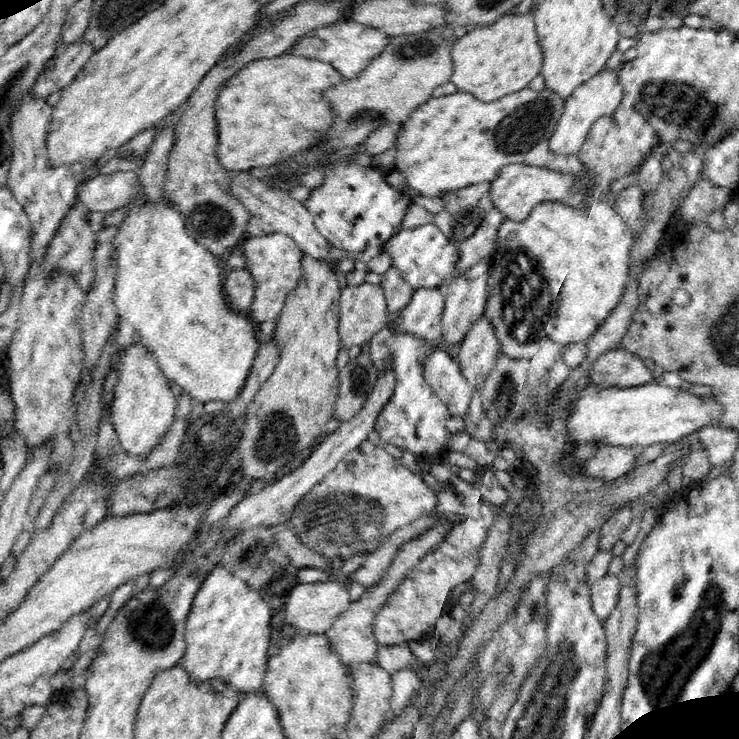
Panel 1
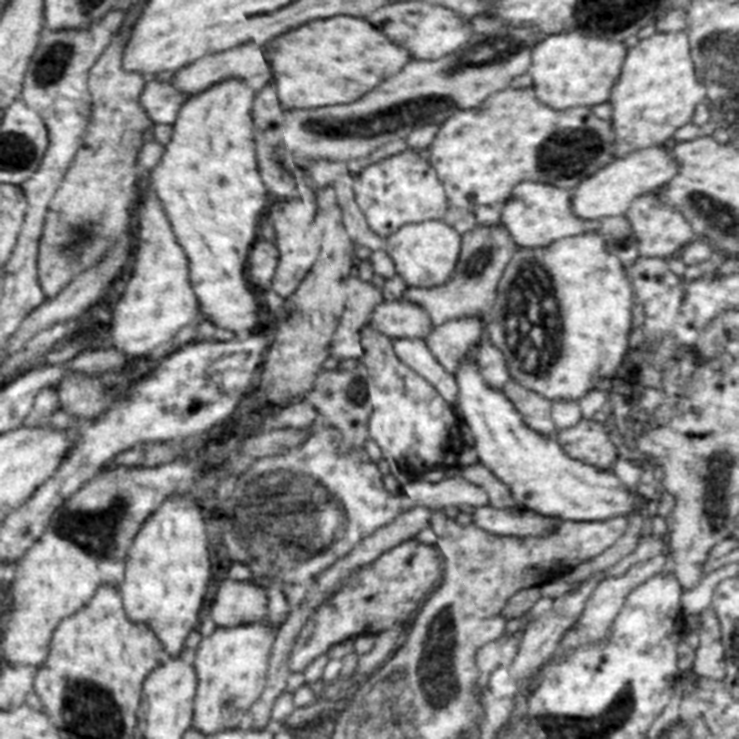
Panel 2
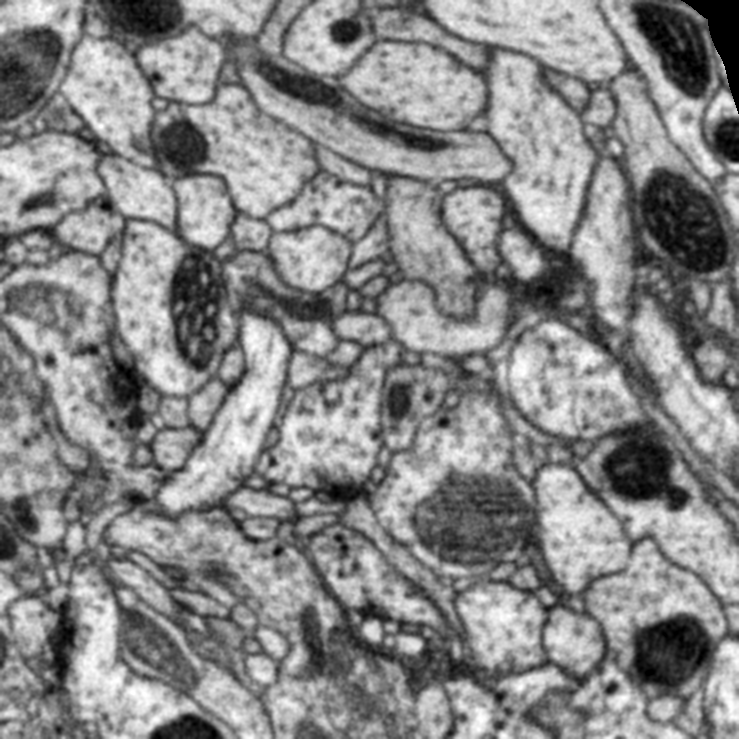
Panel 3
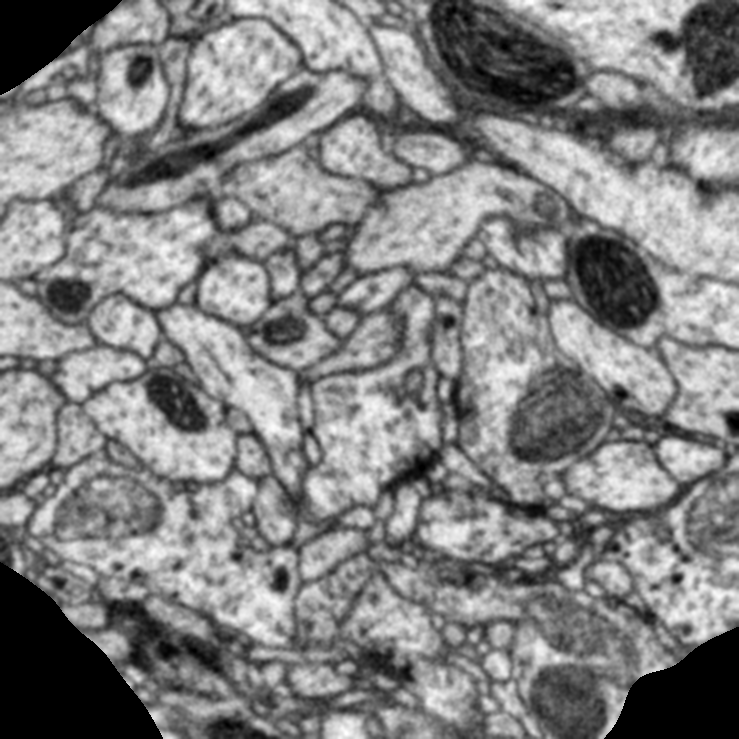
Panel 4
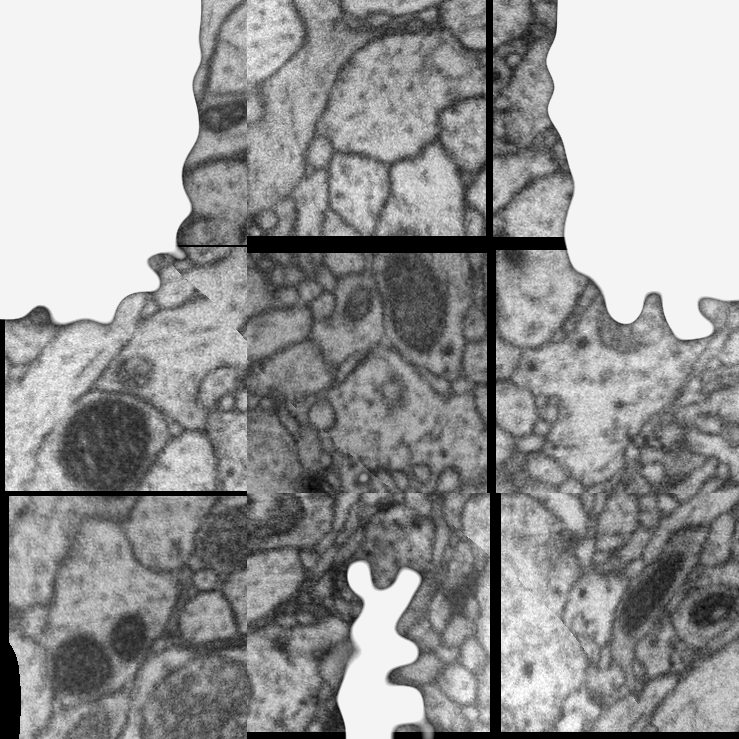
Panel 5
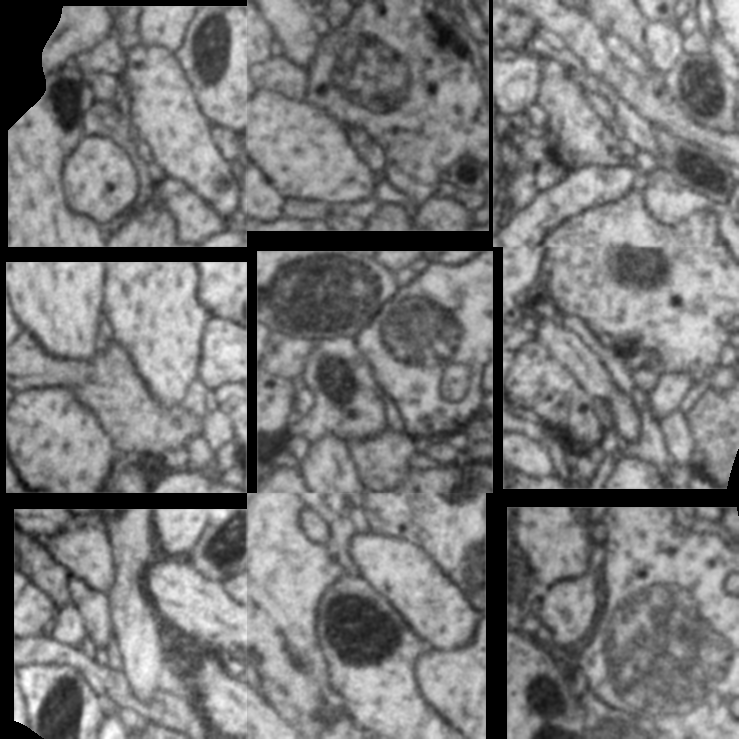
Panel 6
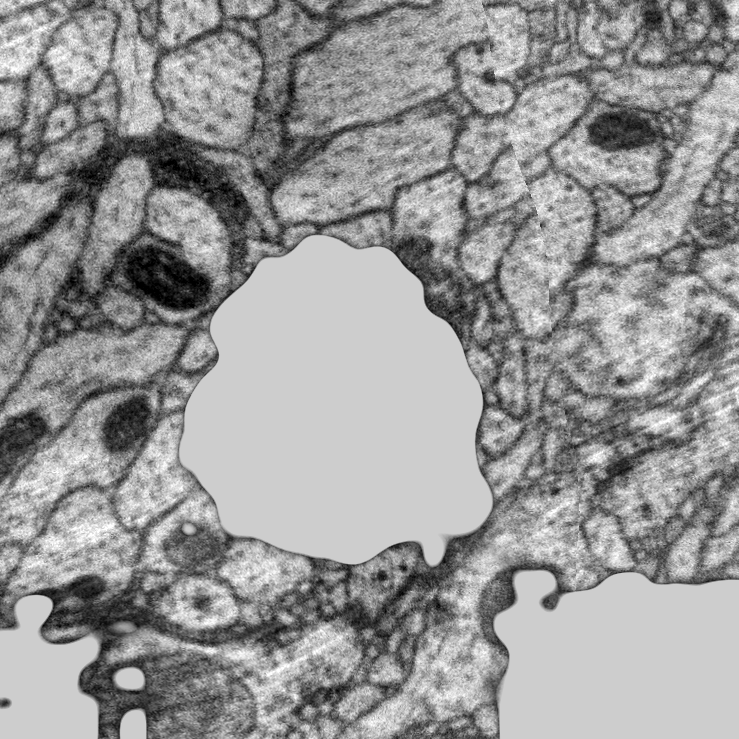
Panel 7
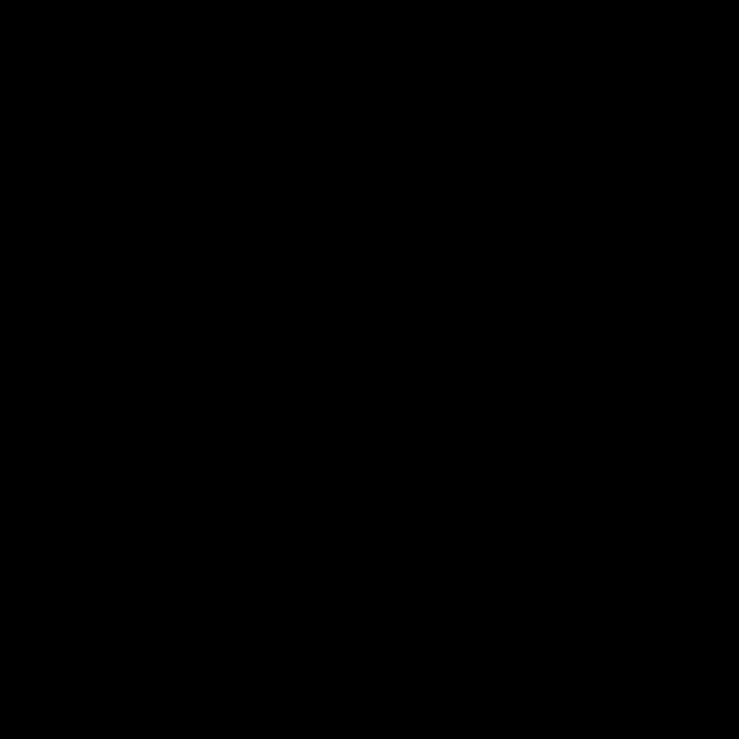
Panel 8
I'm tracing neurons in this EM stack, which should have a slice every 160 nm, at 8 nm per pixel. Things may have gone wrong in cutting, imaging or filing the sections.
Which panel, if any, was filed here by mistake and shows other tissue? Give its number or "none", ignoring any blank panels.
none

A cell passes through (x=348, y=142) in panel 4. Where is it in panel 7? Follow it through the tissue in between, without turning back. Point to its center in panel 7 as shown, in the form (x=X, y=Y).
(x=179, y=273)

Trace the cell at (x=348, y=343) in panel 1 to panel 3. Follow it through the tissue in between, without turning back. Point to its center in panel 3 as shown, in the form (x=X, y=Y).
(x=408, y=307)

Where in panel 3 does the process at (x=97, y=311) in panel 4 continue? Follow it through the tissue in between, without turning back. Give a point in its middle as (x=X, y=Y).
(x=205, y=208)

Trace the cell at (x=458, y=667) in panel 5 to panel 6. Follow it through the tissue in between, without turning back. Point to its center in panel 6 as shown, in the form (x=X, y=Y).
(x=672, y=387)

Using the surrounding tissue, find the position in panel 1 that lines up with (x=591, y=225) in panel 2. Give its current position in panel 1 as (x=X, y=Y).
(x=544, y=184)

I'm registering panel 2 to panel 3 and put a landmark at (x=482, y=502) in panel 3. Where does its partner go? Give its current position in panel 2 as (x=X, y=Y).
(x=258, y=502)

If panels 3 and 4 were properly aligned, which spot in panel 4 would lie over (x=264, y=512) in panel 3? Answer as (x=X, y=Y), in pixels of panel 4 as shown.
(x=373, y=540)

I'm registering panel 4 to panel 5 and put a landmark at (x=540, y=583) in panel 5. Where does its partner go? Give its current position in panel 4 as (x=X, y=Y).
(x=393, y=663)

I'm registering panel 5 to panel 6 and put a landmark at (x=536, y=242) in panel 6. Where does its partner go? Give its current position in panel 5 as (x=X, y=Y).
(x=515, y=490)

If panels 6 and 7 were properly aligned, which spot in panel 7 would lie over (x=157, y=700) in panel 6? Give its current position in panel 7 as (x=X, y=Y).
(x=13, y=230)

